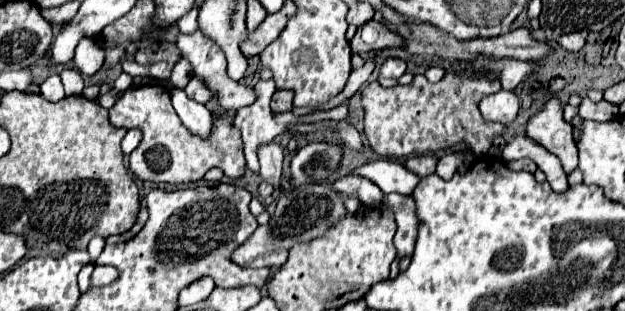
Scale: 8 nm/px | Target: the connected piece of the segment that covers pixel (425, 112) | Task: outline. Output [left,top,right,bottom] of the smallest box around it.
[361,74,505,158]

